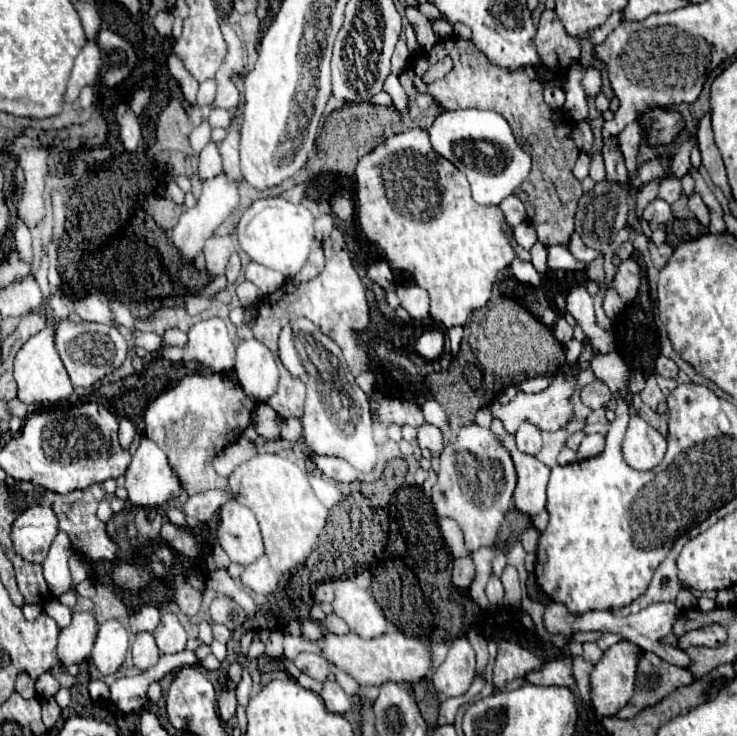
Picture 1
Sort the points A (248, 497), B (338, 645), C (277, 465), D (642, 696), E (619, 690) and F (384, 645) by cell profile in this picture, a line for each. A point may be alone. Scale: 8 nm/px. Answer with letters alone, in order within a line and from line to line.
A C
B F
D
E

